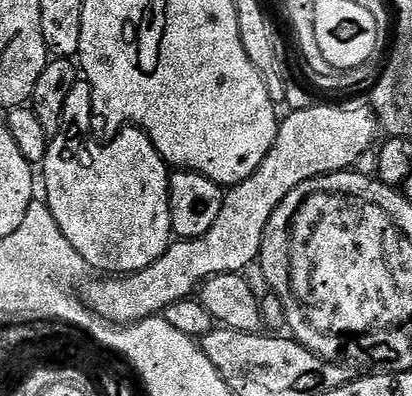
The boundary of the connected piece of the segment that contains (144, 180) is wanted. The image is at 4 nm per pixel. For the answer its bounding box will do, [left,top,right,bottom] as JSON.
[43,79,173,274]

